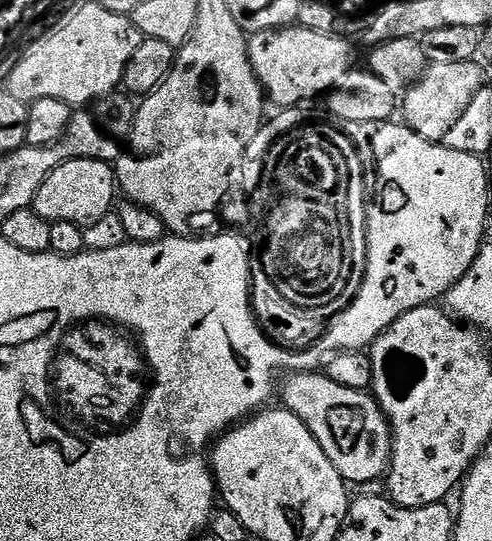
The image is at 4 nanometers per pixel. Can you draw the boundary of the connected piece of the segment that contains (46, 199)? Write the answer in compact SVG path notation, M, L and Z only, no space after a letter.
M74 157L61 163L61 167L51 172L45 183L41 183L33 208L46 221L88 227L97 224L111 208L111 212L116 208L115 193L117 197L115 171L108 162Z

